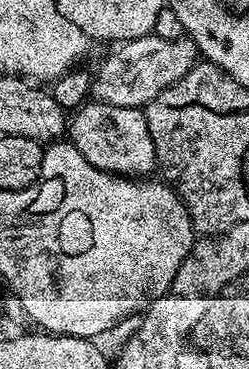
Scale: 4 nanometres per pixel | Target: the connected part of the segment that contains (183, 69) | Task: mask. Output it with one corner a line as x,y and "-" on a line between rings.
150,35
118,44
114,49
117,50
102,63
101,70
93,77
92,96
115,107
141,109
164,89
183,79
183,75
187,75
187,71
191,71
199,61
197,46
188,39
172,41

